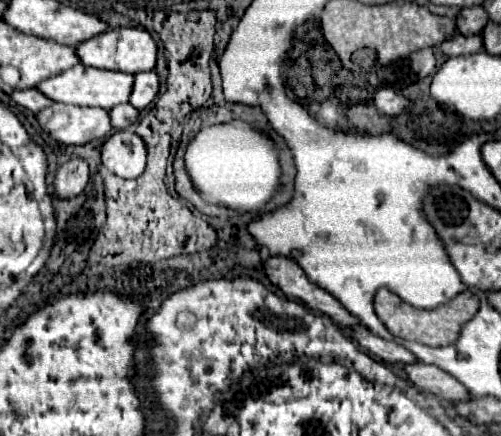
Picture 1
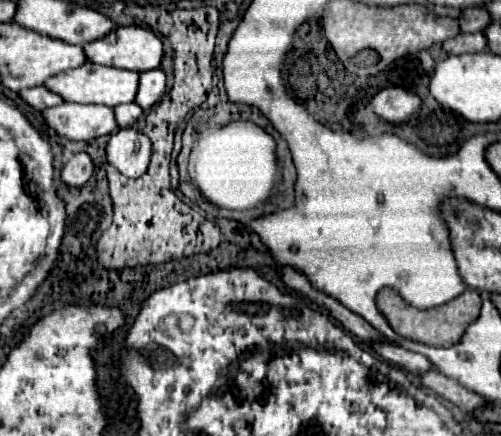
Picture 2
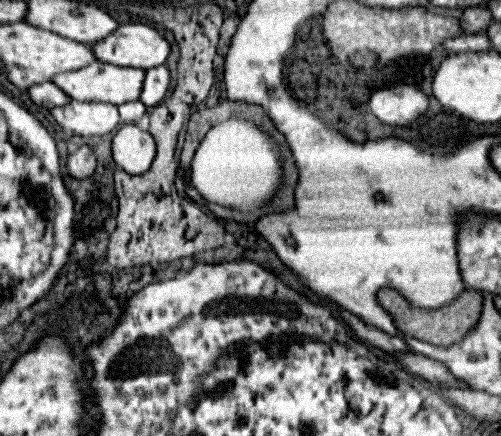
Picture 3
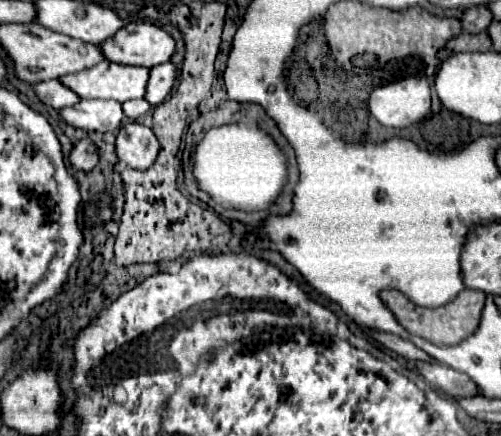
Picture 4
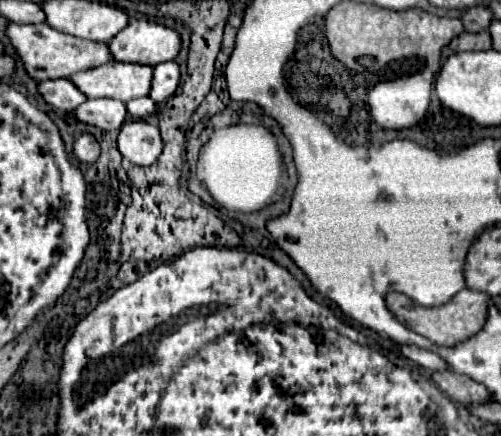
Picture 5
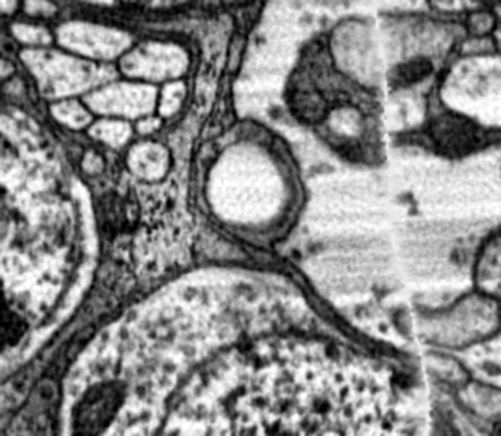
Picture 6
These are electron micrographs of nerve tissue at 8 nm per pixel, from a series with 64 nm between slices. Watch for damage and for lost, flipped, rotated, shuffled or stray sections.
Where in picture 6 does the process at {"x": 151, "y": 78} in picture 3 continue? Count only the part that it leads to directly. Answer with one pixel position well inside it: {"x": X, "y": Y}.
{"x": 173, "y": 95}

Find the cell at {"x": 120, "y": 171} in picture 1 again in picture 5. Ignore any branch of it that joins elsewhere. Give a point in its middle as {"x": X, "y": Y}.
{"x": 139, "y": 142}

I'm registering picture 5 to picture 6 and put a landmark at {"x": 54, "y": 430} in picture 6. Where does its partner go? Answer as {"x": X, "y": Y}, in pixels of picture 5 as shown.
{"x": 45, "y": 408}

